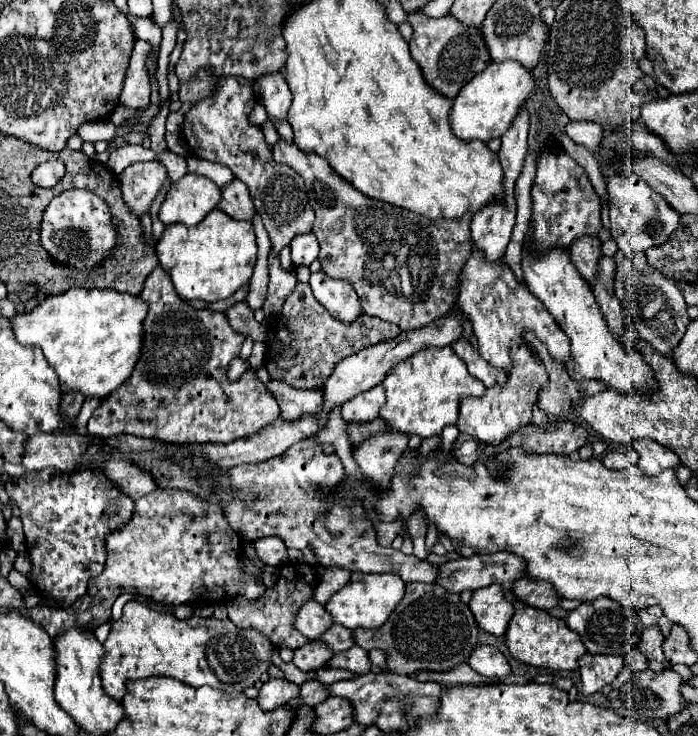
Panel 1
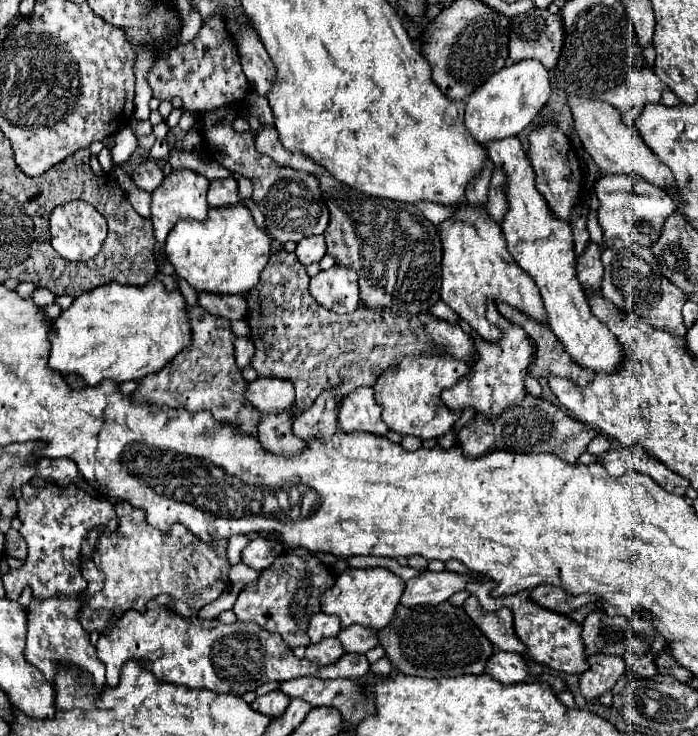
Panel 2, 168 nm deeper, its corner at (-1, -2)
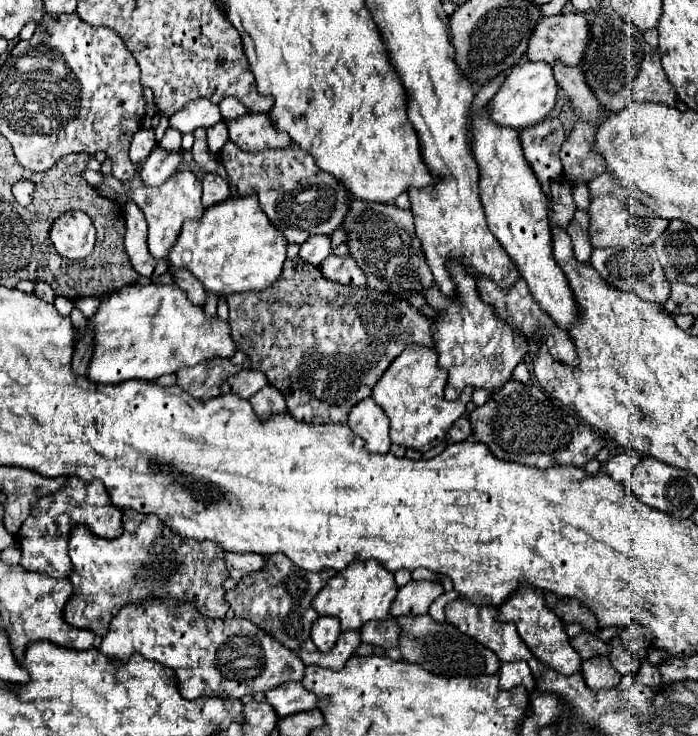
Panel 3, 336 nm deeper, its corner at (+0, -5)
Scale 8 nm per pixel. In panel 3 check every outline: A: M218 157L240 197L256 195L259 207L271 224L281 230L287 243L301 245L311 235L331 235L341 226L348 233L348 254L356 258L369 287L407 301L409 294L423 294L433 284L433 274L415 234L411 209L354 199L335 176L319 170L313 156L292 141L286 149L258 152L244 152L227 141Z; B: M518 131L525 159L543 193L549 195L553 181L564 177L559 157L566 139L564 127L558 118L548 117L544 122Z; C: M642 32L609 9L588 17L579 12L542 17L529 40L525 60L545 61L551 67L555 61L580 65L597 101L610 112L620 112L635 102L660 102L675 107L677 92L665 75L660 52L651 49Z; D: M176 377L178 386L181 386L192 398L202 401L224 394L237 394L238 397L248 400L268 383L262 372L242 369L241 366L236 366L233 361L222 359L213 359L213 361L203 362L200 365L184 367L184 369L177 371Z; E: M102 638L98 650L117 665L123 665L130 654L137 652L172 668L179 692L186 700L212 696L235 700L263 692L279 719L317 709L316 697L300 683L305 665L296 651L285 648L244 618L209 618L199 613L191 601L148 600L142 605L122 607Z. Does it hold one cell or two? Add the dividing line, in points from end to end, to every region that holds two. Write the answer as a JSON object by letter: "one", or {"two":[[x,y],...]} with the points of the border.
{"A":{"two":[[354,199],[348,206],[341,225]]},"B":"one","C":{"two":[[588,17],[591,40],[580,64]]},"D":{"two":[[242,369],[230,374],[220,384],[221,394]]},"E":{"two":[[299,682],[286,681],[265,693]]}}

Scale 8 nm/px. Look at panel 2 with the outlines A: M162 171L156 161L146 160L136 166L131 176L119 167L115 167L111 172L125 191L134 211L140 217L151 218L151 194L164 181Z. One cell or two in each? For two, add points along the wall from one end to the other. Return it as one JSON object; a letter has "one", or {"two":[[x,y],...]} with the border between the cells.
{"A":{"two":[[131,176],[130,178],[137,188],[151,193]]}}

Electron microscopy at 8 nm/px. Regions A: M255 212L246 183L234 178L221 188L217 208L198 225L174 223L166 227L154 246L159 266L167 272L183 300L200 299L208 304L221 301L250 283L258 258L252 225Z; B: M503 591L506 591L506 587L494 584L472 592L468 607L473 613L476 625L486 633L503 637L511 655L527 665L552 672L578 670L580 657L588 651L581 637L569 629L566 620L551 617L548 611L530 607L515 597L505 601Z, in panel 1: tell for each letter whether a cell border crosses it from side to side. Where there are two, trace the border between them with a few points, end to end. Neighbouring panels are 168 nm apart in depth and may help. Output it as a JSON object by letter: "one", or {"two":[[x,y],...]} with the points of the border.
{"A":{"two":[[215,208],[226,212],[233,218],[251,220]]},"B":{"two":[[511,599],[513,613],[506,626],[504,637]]}}

